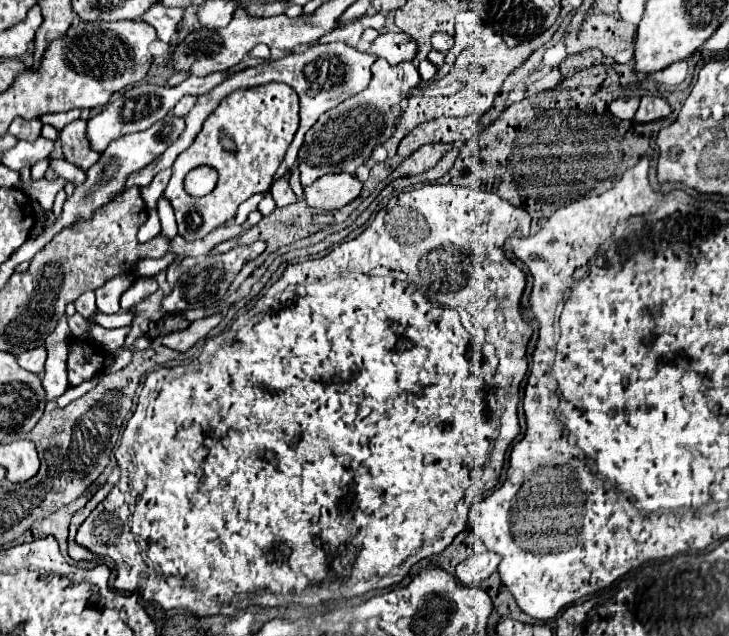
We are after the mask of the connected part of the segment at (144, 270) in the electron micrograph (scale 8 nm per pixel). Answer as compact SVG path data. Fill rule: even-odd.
M167 252L165 256L161 256L157 260L149 260L149 258L147 260L139 260L137 272L143 274L143 276L153 276L153 274L159 274L163 268L167 268L171 262L173 262L173 254L171 252Z

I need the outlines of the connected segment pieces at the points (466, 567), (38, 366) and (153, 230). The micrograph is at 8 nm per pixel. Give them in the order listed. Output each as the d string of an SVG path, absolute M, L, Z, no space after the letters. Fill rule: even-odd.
M495 552L473 554L457 566L455 576L467 586L475 586L475 584L487 580L497 570L499 562L501 562L501 556Z
M43 346L39 348L33 348L29 352L23 352L17 356L17 362L21 368L33 372L33 374L41 374L43 372L43 366L45 366L45 358L47 358L47 352Z
M150 210L148 212L147 221L140 227L137 240L139 243L145 243L156 237L160 232L160 220L158 217L157 210Z

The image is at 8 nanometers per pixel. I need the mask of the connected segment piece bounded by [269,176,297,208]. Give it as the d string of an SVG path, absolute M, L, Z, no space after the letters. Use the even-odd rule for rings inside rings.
M287 176L281 178L281 180L277 180L277 182L271 186L269 192L271 192L277 208L283 208L283 206L289 206L289 204L295 204L295 202L297 202L297 198L295 198L289 182L287 182Z

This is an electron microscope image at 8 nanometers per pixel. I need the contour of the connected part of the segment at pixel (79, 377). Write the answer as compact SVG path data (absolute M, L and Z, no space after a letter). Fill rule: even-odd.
M73 338L69 342L69 356L67 356L67 378L69 386L79 386L105 368L105 350L91 340Z

